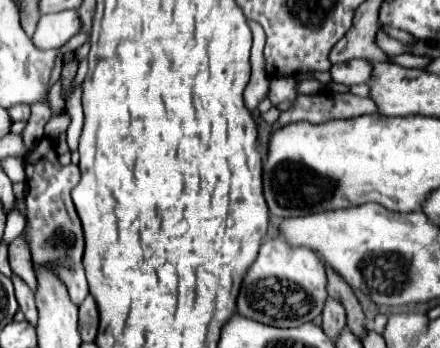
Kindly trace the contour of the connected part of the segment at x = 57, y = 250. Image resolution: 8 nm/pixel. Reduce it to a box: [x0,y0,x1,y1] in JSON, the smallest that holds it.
[22,139,88,305]

